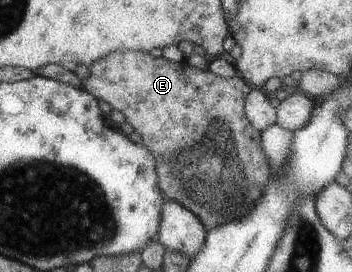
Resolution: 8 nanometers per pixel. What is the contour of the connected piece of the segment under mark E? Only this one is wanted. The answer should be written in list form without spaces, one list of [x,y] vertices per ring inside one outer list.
[[[130,50],[110,52],[110,54],[104,56],[102,60],[96,60],[96,62],[89,67],[89,70],[90,76],[82,81],[83,90],[90,92],[97,100],[104,100],[112,106],[113,109],[120,111],[124,117],[126,117],[126,122],[130,122],[130,124],[134,126],[134,130],[140,132],[143,145],[150,150],[150,154],[153,155],[153,159],[156,162],[159,188],[165,199],[174,200],[182,204],[182,206],[186,206],[195,216],[198,216],[205,230],[212,230],[214,226],[220,226],[220,224],[230,222],[230,220],[240,220],[240,218],[244,218],[244,216],[250,212],[250,208],[254,208],[254,204],[258,202],[258,198],[260,198],[262,192],[264,192],[266,182],[270,180],[272,168],[270,168],[268,156],[264,154],[264,150],[262,150],[262,146],[260,146],[261,132],[258,131],[245,116],[244,104],[246,96],[250,94],[252,88],[241,79],[238,74],[233,78],[221,78],[213,74],[209,69],[200,70],[200,68],[190,66],[186,60],[174,63],[163,57],[154,58],[149,52]]]

